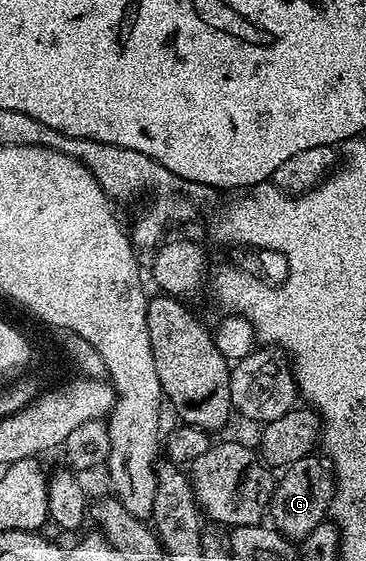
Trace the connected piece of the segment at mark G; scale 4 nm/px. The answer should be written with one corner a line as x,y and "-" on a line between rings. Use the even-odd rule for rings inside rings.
316,455
300,458
283,470
282,479
273,486
272,499
269,503
273,526
285,538
302,541
322,522
325,522
335,491
335,474
331,466

